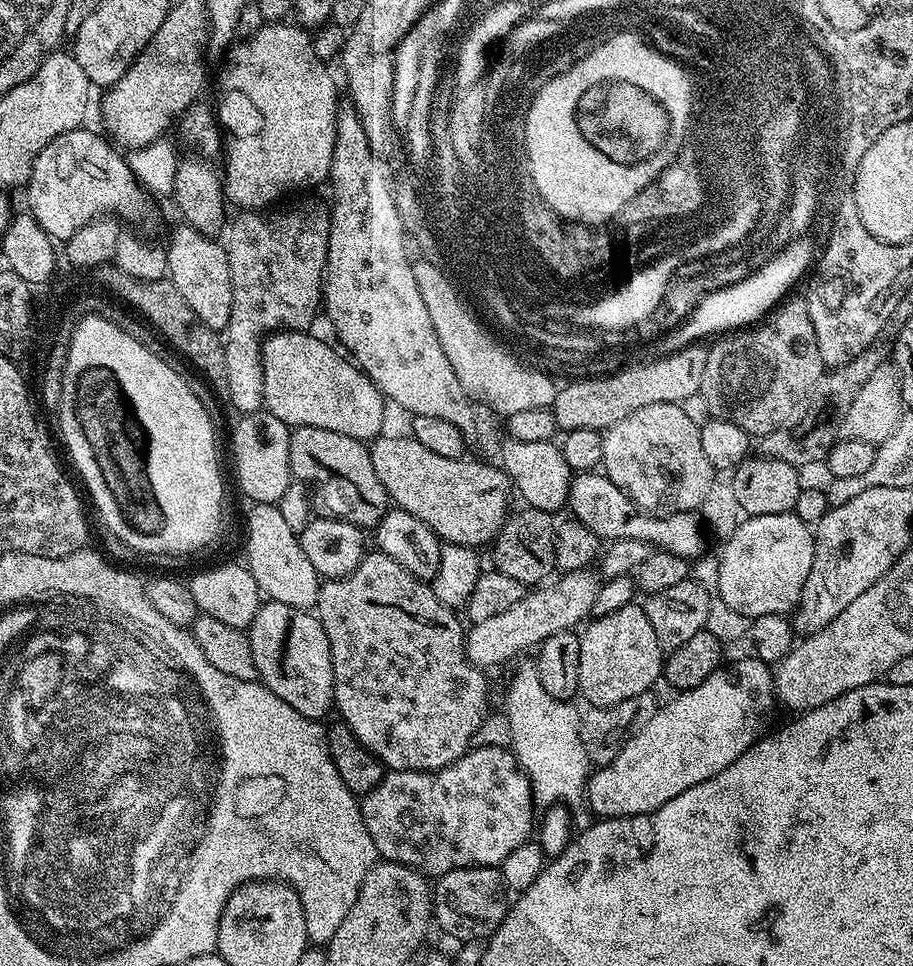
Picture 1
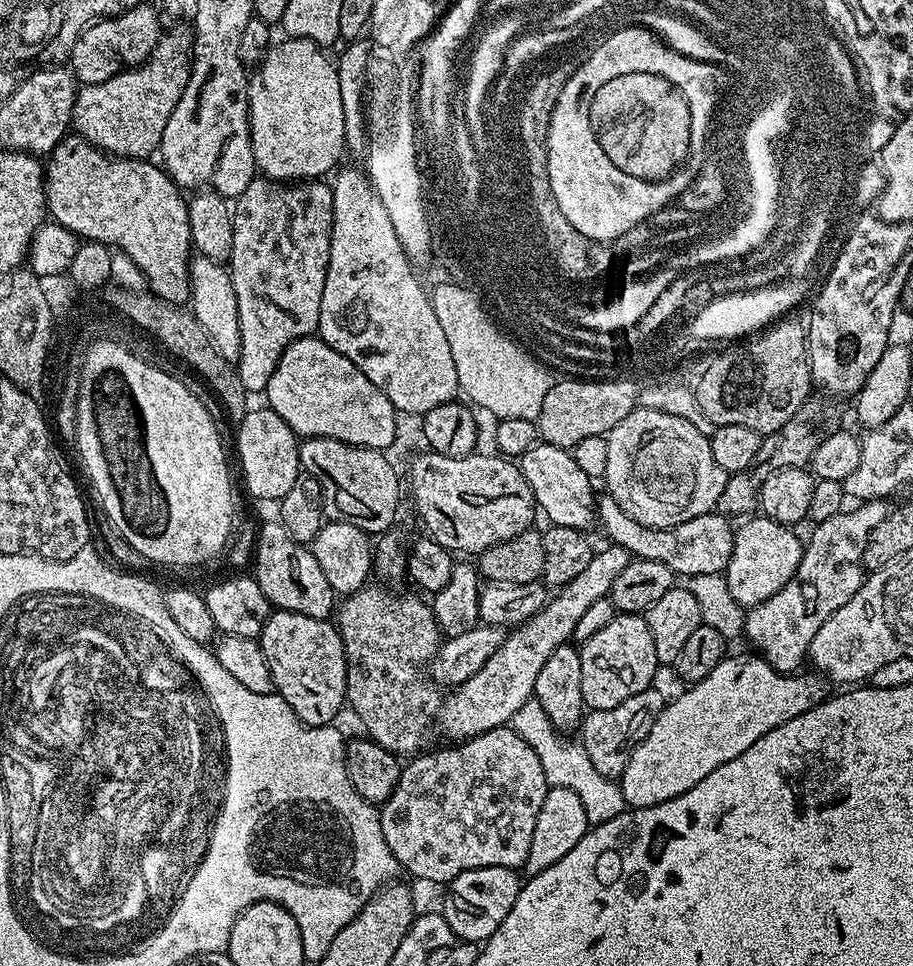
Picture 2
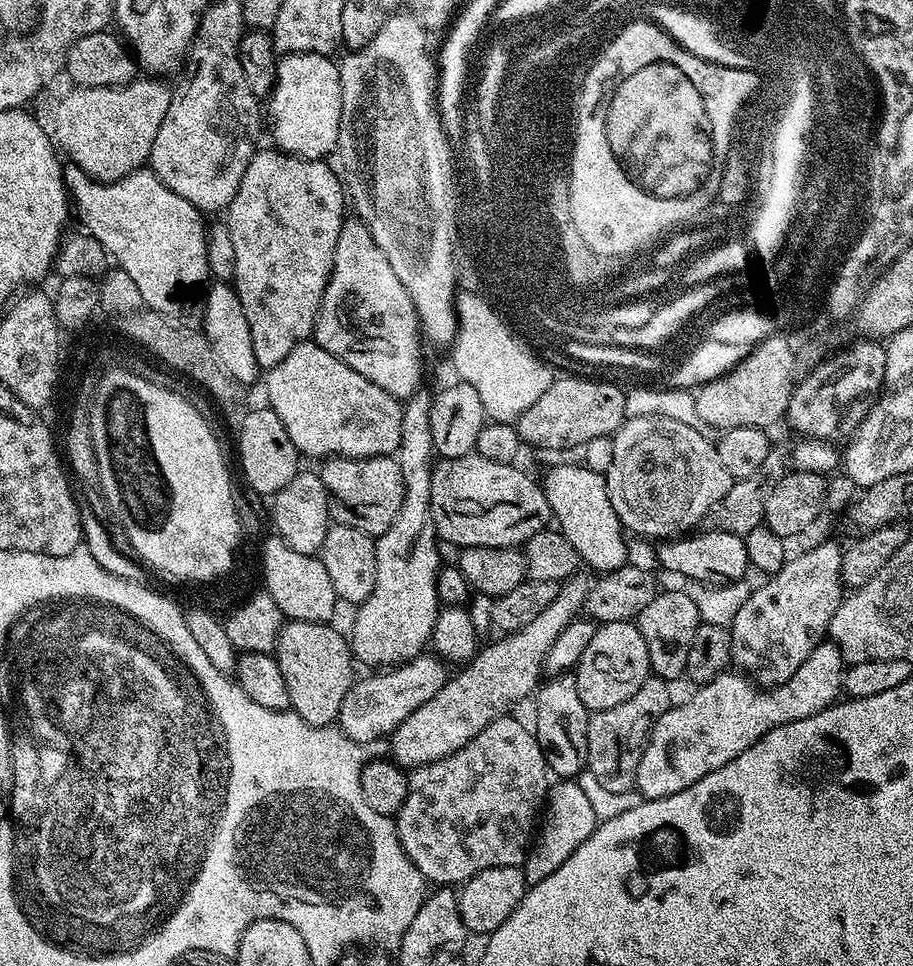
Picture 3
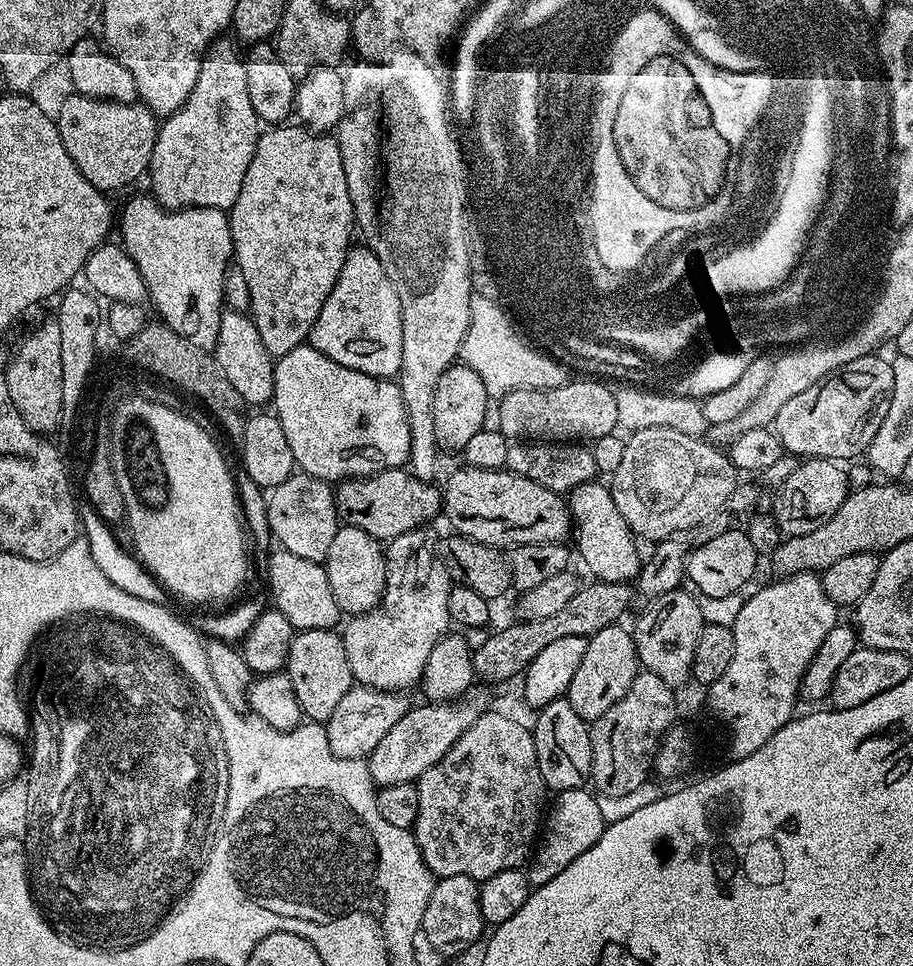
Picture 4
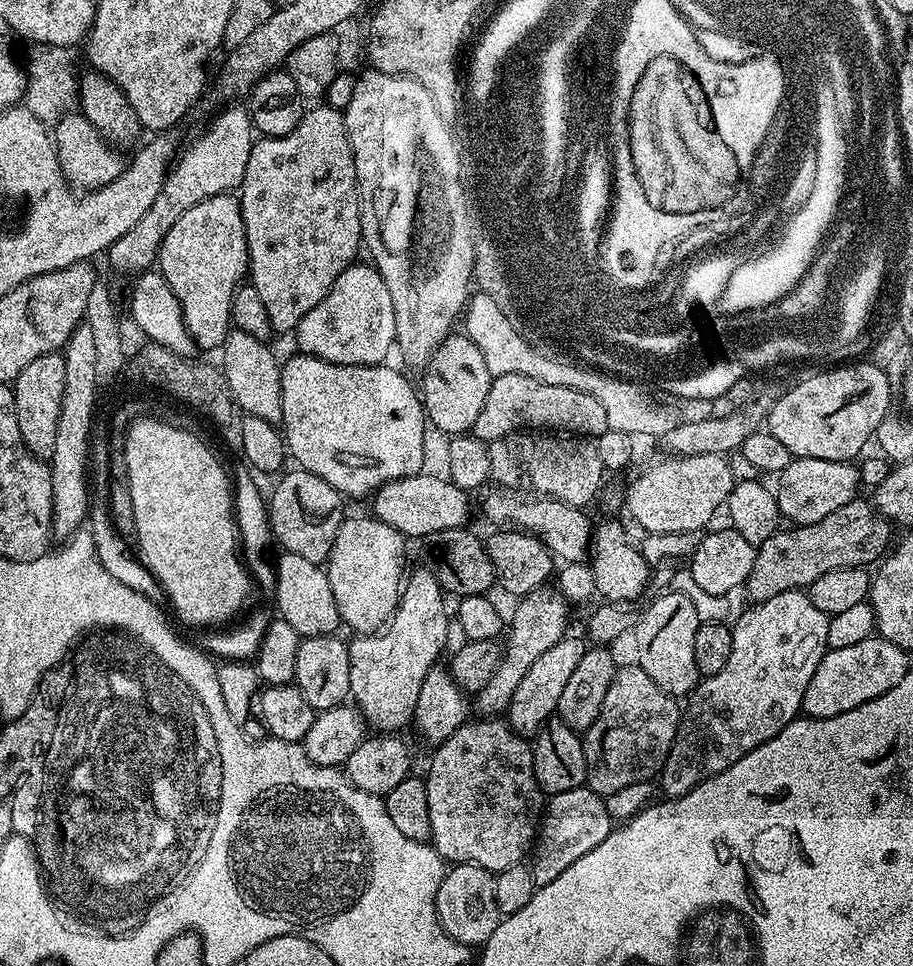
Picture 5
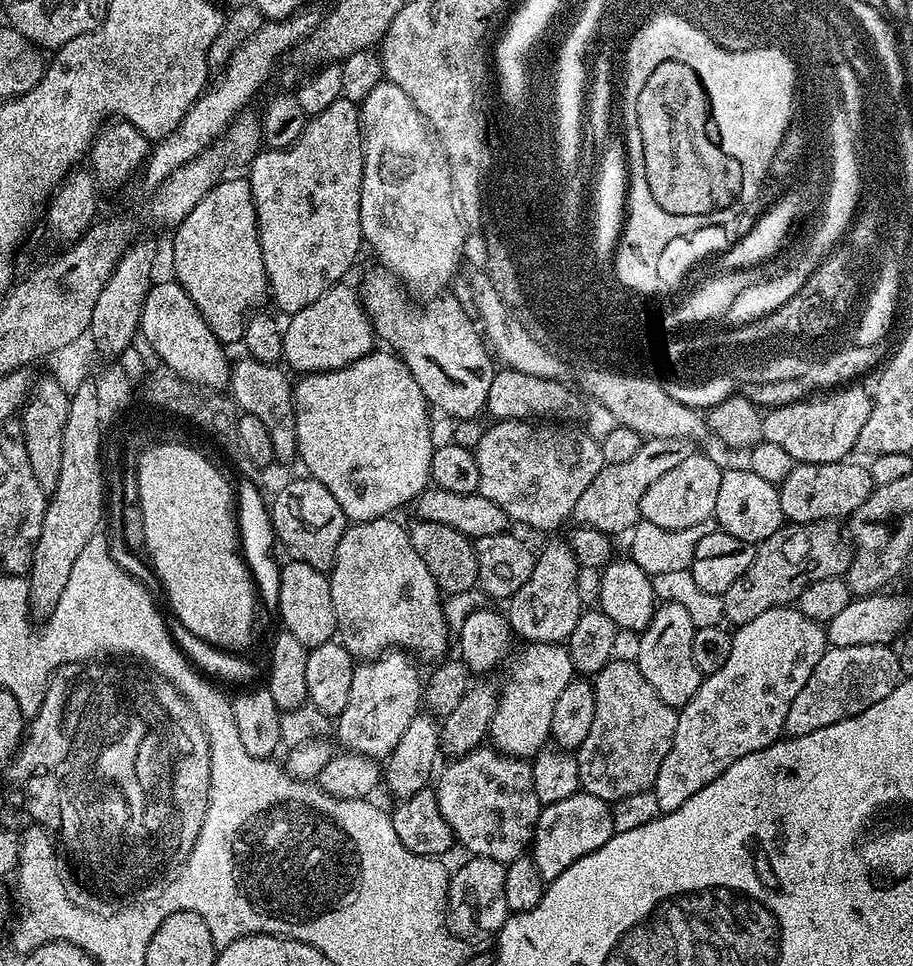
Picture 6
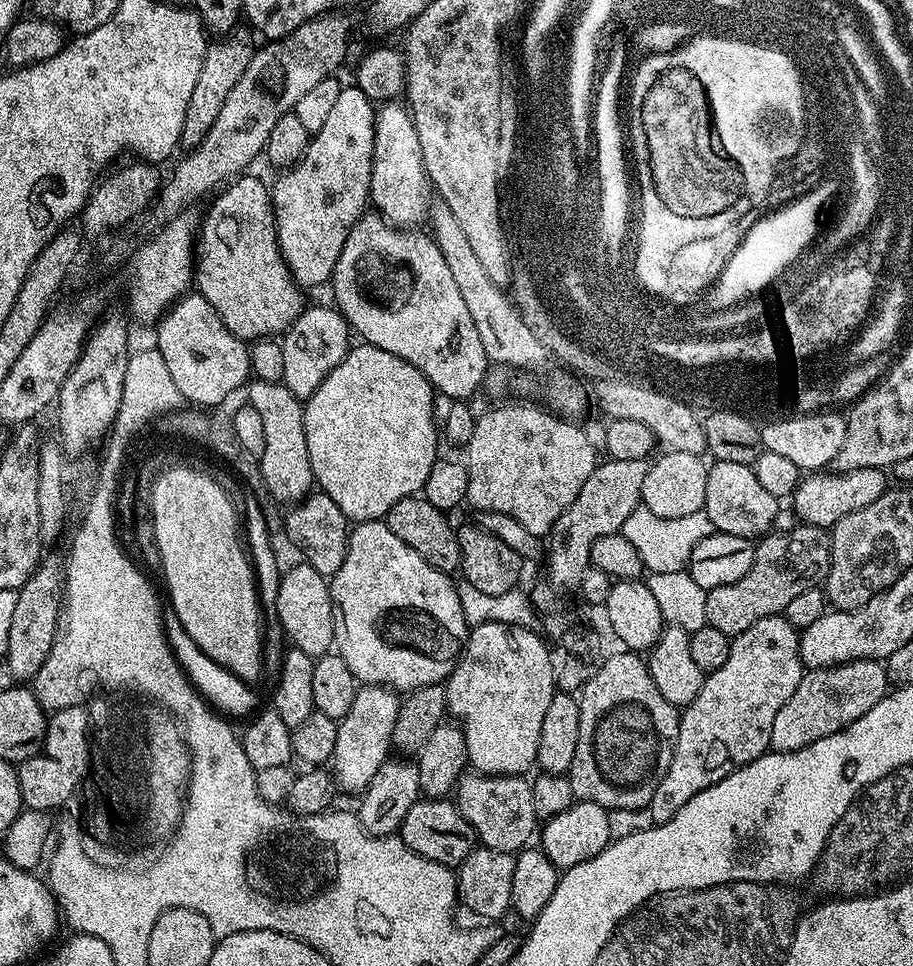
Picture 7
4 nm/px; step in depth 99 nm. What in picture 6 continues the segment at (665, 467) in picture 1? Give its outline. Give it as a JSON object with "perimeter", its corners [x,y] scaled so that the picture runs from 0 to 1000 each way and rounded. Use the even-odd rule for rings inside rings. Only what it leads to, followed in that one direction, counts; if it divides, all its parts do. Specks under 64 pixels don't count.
{"perimeter":[[[760,470],[751,474],[751,478],[743,478],[738,487],[725,491],[725,495],[721,495],[721,499],[716,499],[716,503],[703,511],[702,535],[729,549],[747,549],[751,545],[762,545],[770,538],[780,538],[784,528],[789,490],[789,484],[770,470]]]}

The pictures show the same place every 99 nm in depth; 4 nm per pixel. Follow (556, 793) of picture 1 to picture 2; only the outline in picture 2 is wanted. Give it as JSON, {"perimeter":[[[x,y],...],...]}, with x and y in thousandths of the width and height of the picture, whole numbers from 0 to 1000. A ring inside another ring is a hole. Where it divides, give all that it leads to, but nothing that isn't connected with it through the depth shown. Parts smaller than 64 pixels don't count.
{"perimeter":[[[585,723],[577,725],[572,735],[567,735],[567,739],[561,741],[559,752],[585,774],[585,781],[589,781],[589,789],[594,789],[594,801],[598,801],[601,813],[606,816],[629,818],[629,822],[637,826],[637,834],[642,834],[645,854],[668,851],[668,847],[677,847],[677,843],[686,839],[678,811],[651,797],[651,789],[646,789],[646,781],[642,781],[639,769],[619,764],[613,755],[607,752],[607,747],[598,743],[598,735],[594,735],[588,725]]]}

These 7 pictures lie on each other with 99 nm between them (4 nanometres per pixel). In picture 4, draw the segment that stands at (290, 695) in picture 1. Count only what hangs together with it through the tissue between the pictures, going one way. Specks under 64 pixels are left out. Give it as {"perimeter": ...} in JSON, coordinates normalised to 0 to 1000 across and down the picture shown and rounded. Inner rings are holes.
{"perimeter":[[[361,650],[325,653],[318,665],[313,695],[322,718],[326,718],[326,731],[331,731],[334,742],[342,747],[358,747],[370,727],[388,710],[376,657]]]}

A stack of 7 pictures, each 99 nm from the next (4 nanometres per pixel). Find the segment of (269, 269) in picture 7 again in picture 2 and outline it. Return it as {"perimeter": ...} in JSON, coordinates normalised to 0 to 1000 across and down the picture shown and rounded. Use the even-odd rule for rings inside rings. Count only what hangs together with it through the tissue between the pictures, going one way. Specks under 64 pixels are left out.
{"perimeter":[[[87,139],[71,141],[51,166],[48,174],[51,223],[60,231],[72,234],[72,238],[77,238],[84,246],[116,253],[128,261],[136,261],[158,285],[161,301],[187,315],[205,316],[208,311],[206,271],[212,264],[206,207],[179,173],[162,164],[141,166],[138,161],[124,161],[96,148]]]}

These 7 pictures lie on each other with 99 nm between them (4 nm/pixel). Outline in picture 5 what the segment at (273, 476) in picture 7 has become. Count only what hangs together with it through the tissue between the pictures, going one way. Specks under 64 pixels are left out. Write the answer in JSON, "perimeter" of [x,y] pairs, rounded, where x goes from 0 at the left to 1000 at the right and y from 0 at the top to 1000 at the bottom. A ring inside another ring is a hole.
{"perimeter":[[[251,343],[245,351],[243,365],[245,377],[243,384],[254,414],[267,431],[287,433],[287,437],[306,440],[309,436],[309,391],[307,390],[308,374],[302,374],[300,365],[288,352],[274,350],[274,346]]]}

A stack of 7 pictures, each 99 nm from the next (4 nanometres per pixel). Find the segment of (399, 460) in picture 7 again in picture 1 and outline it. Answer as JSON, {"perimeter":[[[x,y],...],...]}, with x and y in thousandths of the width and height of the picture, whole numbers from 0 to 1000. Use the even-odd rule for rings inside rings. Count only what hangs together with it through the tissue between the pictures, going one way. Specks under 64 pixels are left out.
{"perimeter":[[[303,342],[288,353],[285,365],[287,366],[287,379],[289,380],[289,422],[295,427],[299,427],[304,433],[309,433],[309,437],[320,443],[330,443],[330,441],[348,441],[353,445],[366,445],[366,449],[379,449],[379,453],[388,453],[406,458],[422,446],[421,443],[421,418],[423,419],[423,411],[416,405],[416,401],[384,372],[378,371],[371,363],[367,364],[361,357],[355,352],[349,352],[343,345],[337,342]]]}

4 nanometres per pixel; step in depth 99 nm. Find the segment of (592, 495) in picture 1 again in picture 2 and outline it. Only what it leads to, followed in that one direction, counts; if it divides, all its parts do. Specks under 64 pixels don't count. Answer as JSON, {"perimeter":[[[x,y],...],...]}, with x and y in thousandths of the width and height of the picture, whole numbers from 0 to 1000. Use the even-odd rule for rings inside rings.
{"perimeter":[[[658,512],[651,522],[651,530],[655,535],[655,542],[662,546],[662,551],[669,562],[681,565],[693,577],[725,582],[725,586],[734,586],[742,597],[752,598],[760,594],[790,594],[796,589],[800,573],[804,569],[804,542],[796,533],[781,528],[769,532],[765,536],[756,536],[756,540],[747,540],[737,547],[713,547],[703,545],[673,520],[668,512]]]}

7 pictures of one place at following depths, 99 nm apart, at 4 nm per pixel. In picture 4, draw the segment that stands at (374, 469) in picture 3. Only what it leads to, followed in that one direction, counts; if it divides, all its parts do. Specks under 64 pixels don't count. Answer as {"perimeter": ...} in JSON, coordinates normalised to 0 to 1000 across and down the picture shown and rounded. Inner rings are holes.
{"perimeter":[[[446,483],[418,487],[407,493],[387,493],[371,498],[366,508],[369,535],[380,546],[401,549],[401,553],[417,561],[436,557],[436,553],[450,547],[460,547],[484,530],[483,506],[451,492]]]}

